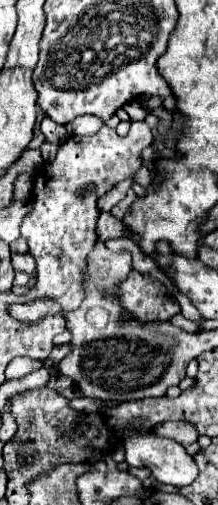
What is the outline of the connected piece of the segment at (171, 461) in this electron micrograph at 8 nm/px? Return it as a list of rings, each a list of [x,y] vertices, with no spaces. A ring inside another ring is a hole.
[[[154,430],[138,432],[138,434],[130,436],[130,438],[126,438],[122,442],[122,446],[124,446],[124,452],[126,452],[126,464],[128,466],[136,466],[136,468],[148,468],[156,482],[172,484],[172,486],[180,488],[180,486],[192,484],[194,478],[198,476],[198,468],[196,468],[192,456],[184,450],[184,446],[180,446],[172,438],[158,436]]]

